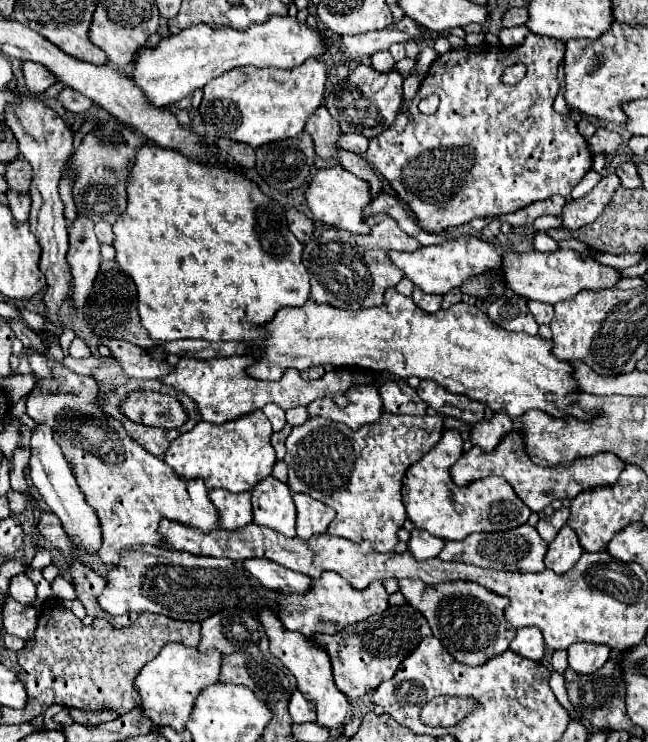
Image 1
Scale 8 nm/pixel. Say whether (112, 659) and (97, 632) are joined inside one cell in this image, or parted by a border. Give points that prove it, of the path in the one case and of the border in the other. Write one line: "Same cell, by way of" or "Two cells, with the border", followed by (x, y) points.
Same cell, by way of (108, 643)

